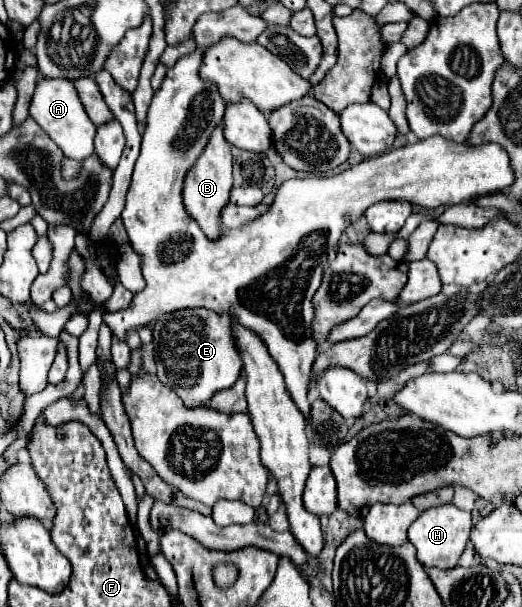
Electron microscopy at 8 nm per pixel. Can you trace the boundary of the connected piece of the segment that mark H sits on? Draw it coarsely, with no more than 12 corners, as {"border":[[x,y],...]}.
{"border":[[424,510],[408,530],[420,564],[454,568],[470,540],[470,512]]}

